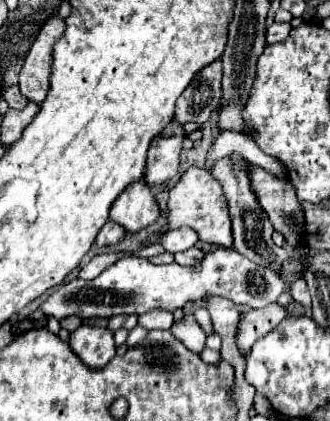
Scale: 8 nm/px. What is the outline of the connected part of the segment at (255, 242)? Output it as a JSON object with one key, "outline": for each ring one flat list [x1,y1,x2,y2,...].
{"outline":[[221,158,213,164,211,176,221,184,225,200,227,200,227,208,229,208,231,222,233,222,233,240,235,240,233,248,239,250,243,256,247,256,249,260,255,260,259,266,267,266,267,268,279,272,281,264,289,258,289,254,285,248,275,246,271,240,273,226,271,226,271,220,267,218,267,214,263,214,263,208,259,206,255,192,251,190,247,164,235,164,229,158]]}

